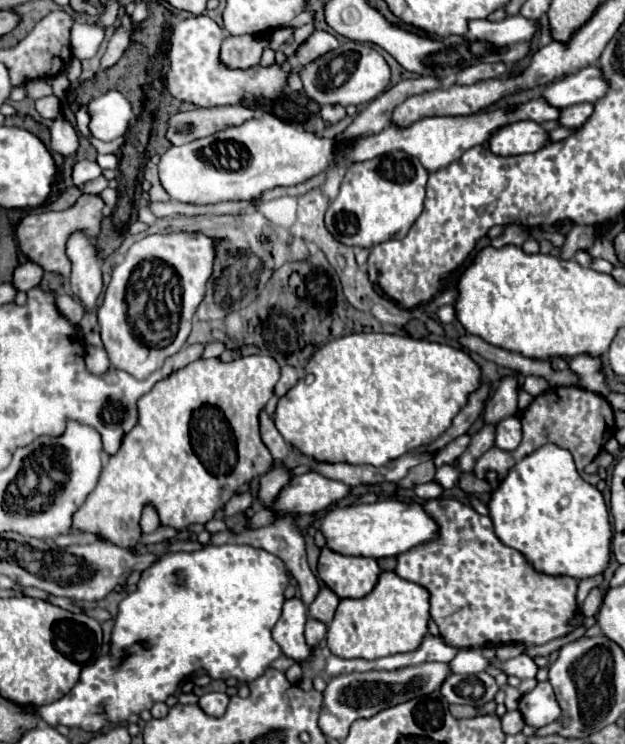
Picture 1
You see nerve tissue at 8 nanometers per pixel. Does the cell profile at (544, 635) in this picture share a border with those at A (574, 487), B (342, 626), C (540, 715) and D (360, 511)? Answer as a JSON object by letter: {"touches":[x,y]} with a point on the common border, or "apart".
{"A":{"touches":[524,556]},"B":{"touches":[417,584]},"C":"apart","D":{"touches":[426,540]}}

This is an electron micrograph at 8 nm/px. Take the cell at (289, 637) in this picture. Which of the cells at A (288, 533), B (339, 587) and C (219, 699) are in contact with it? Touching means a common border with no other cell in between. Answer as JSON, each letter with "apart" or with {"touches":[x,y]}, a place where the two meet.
{"A":{"touches":[301,600]},"B":"apart","C":"apart"}

